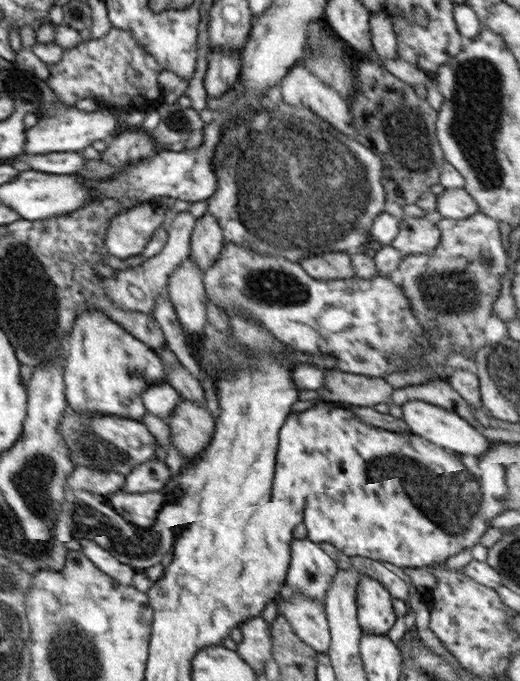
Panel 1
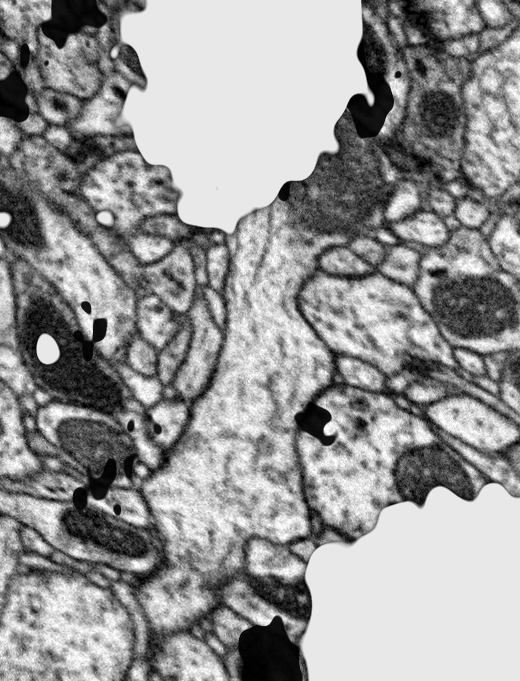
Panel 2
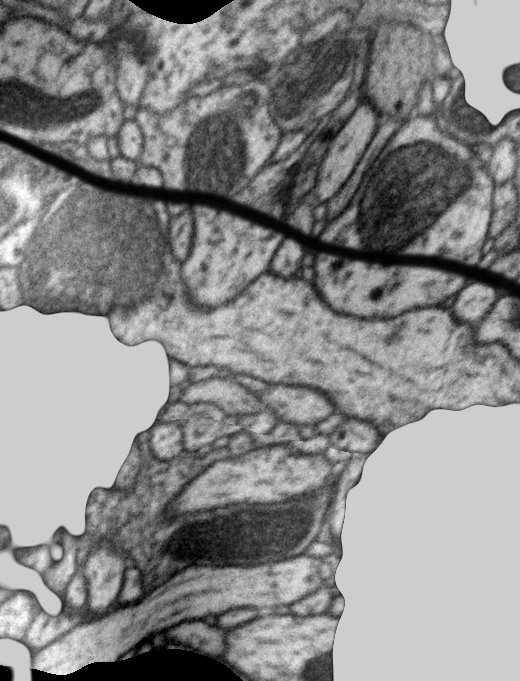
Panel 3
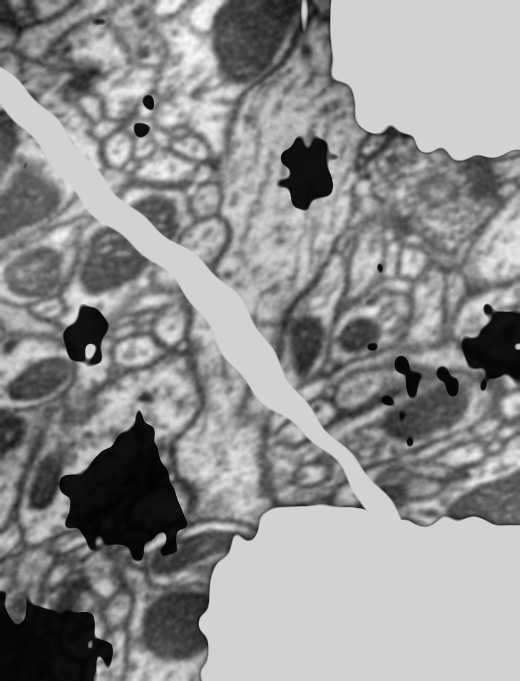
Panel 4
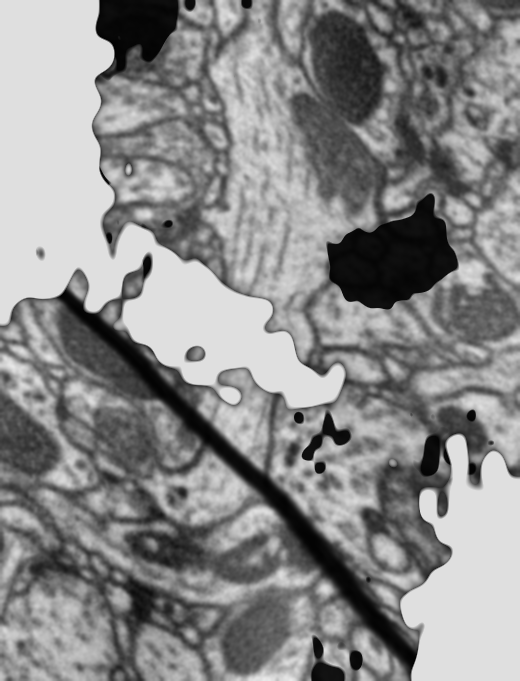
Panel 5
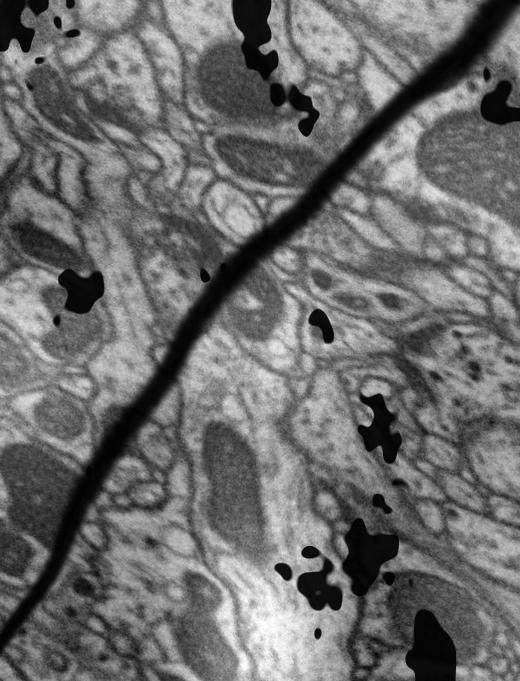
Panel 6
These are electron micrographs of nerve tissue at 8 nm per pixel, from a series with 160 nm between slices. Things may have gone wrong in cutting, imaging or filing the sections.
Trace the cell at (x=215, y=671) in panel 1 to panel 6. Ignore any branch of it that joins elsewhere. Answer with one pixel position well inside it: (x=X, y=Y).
(x=313, y=27)

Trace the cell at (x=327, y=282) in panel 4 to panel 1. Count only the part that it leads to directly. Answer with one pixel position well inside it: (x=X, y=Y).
(x=208, y=236)

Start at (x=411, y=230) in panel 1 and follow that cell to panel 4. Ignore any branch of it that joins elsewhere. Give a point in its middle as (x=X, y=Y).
(x=161, y=167)

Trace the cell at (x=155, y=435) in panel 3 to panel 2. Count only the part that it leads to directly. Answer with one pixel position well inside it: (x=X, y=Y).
(x=129, y=188)

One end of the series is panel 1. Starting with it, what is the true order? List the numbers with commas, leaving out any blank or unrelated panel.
1, 3, 2, 5, 4, 6

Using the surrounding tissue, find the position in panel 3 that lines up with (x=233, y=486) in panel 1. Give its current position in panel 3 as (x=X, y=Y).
(x=389, y=355)

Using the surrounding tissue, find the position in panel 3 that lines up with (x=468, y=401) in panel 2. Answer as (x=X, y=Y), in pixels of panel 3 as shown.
(x=324, y=152)

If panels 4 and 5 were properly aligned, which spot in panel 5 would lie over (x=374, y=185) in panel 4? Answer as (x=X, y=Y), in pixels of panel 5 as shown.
(x=206, y=185)

